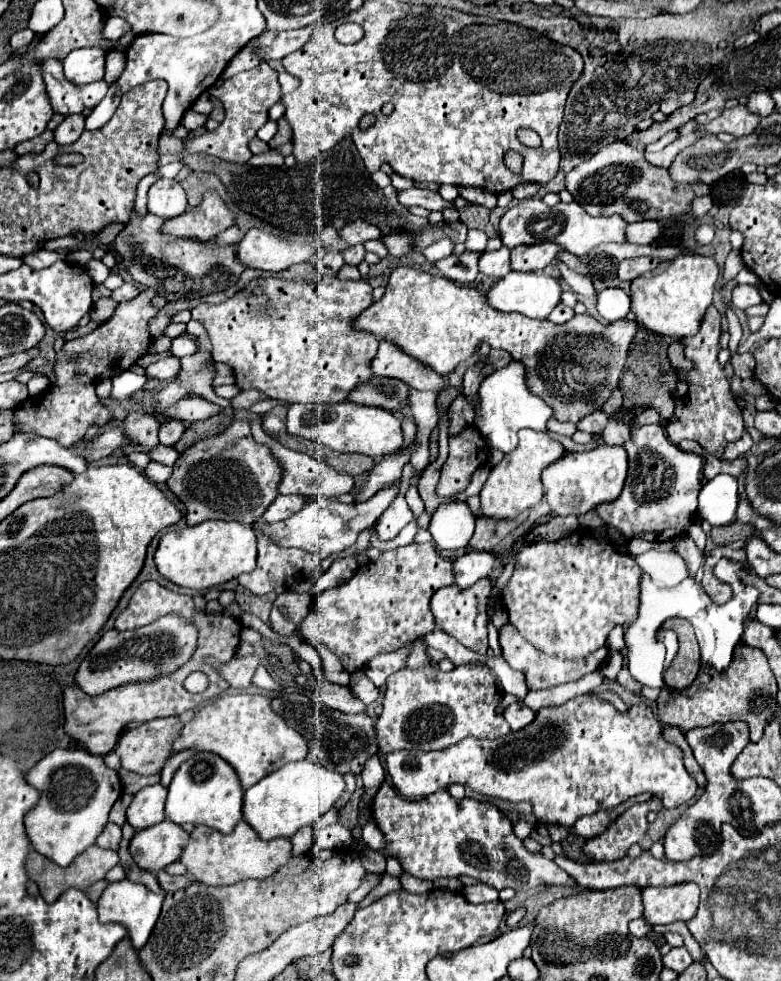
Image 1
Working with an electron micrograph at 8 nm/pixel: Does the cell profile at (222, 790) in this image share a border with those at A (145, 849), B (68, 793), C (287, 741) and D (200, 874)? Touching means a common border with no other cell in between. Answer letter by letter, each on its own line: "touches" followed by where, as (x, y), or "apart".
A: touches (173, 822)
B: apart
C: touches (228, 764)
D: touches (219, 830)

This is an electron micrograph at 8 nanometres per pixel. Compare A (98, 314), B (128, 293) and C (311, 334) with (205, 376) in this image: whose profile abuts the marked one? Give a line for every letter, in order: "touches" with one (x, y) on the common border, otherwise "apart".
A: apart
B: apart
C: touches (207, 335)

